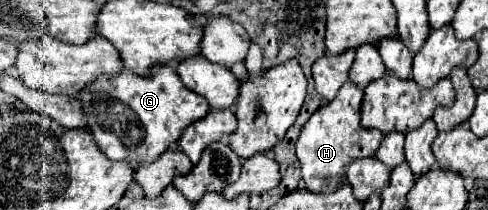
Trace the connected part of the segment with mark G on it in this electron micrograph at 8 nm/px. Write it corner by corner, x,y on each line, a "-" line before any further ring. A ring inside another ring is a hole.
169,64
151,66
149,76
121,72
121,74
113,74
113,78
97,78
97,82
91,82
89,86
85,86
85,90
81,90
79,100
85,120
89,122
89,132
97,142
99,150
111,160
127,160
129,164
153,162
167,148
175,148
181,130
209,112
209,102
199,94
195,94
193,90
189,90

